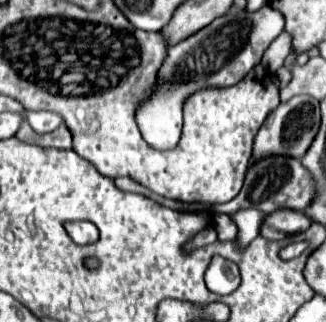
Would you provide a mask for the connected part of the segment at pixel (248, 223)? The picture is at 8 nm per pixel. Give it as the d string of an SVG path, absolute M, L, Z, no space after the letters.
M245 208L245 210L239 210L233 214L233 220L237 222L239 226L239 234L237 234L237 240L239 240L239 246L247 246L253 238L259 236L259 230L261 230L261 222L263 222L263 214L261 210L253 210L253 208Z

